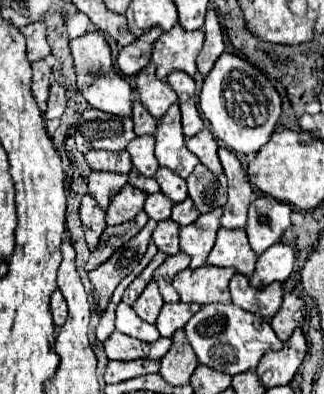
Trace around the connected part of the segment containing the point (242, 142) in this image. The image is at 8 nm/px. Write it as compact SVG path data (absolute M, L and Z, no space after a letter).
M223 52L207 74L199 94L199 106L211 124L211 132L237 154L255 154L267 144L281 114L281 98L265 74L229 52Z

